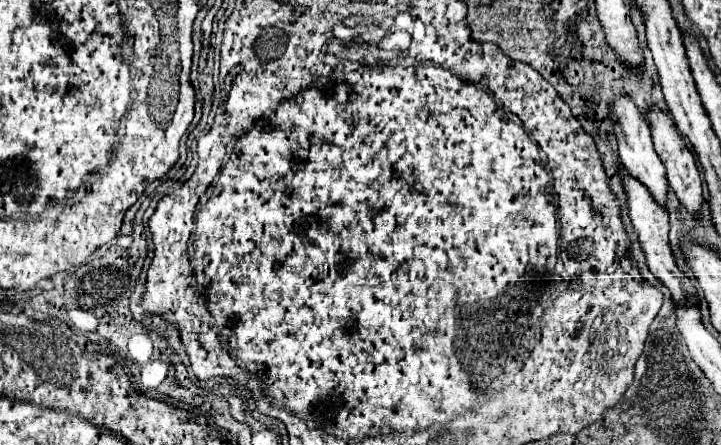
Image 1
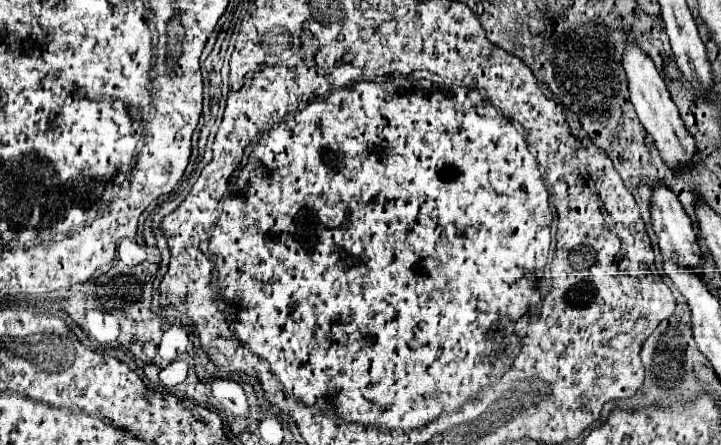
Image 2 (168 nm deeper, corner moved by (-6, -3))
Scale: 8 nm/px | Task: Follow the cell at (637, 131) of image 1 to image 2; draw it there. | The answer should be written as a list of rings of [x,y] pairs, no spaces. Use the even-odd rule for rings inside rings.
[[[656,183],[652,189],[650,199],[650,217],[652,217],[652,229],[658,237],[658,245],[662,251],[662,257],[678,259],[680,265],[686,265],[690,269],[696,269],[700,265],[700,247],[696,243],[696,233],[692,229],[692,221],[686,215],[684,207],[680,205],[678,197],[672,193],[672,189],[664,183]]]

